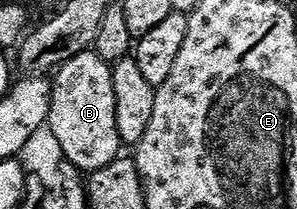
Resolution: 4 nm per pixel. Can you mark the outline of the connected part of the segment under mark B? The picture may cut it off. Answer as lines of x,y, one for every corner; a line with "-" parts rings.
93,50
75,52
57,69
58,77
52,80
48,132
50,128
58,143
57,151
64,157
65,163
82,174
98,172
119,159
118,147
124,144
118,132
111,69
111,65

